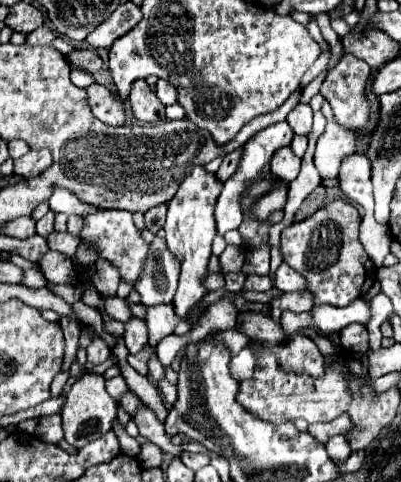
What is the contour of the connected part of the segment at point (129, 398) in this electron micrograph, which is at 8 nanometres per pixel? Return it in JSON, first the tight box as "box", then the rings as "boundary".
{"box":[119,389,145,417],"boundary":[[[127,389],[127,391],[121,395],[119,405],[121,405],[131,417],[135,417],[135,409],[139,409],[139,405],[145,405],[145,403],[137,397],[137,393],[133,393],[131,389]]]}

